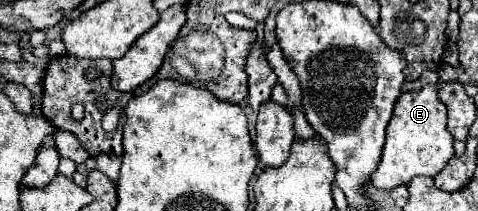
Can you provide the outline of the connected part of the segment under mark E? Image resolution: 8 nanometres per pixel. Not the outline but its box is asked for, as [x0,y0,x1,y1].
[369,86,453,188]

